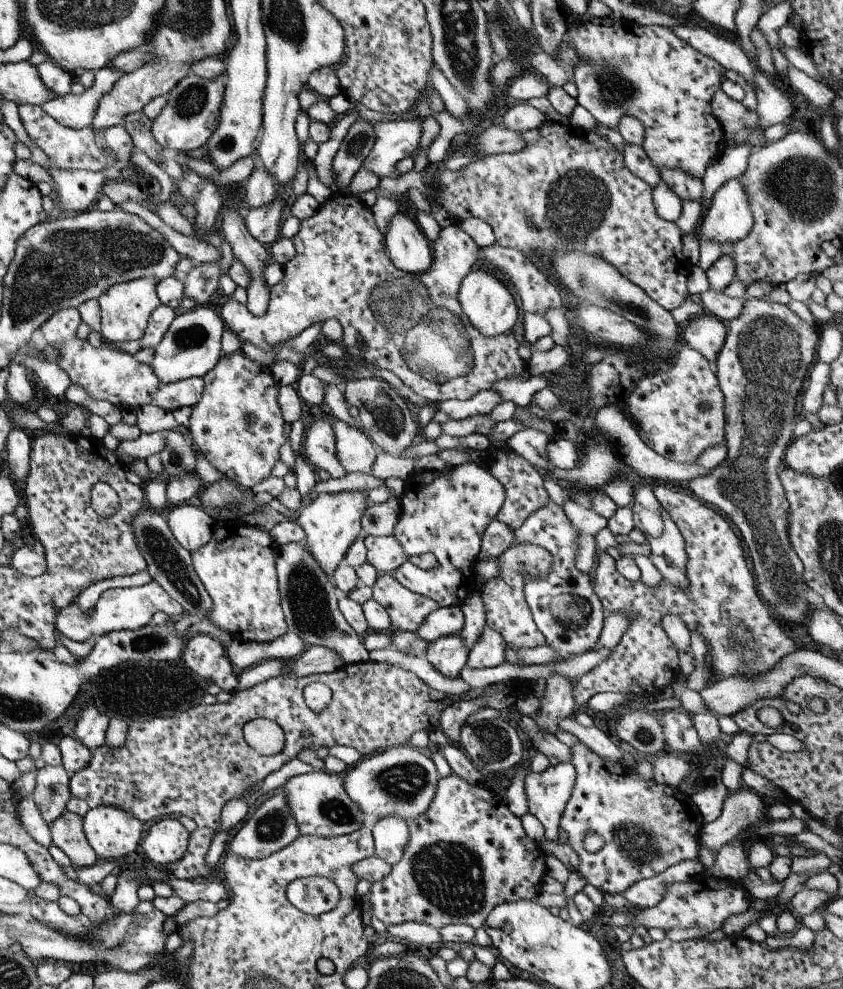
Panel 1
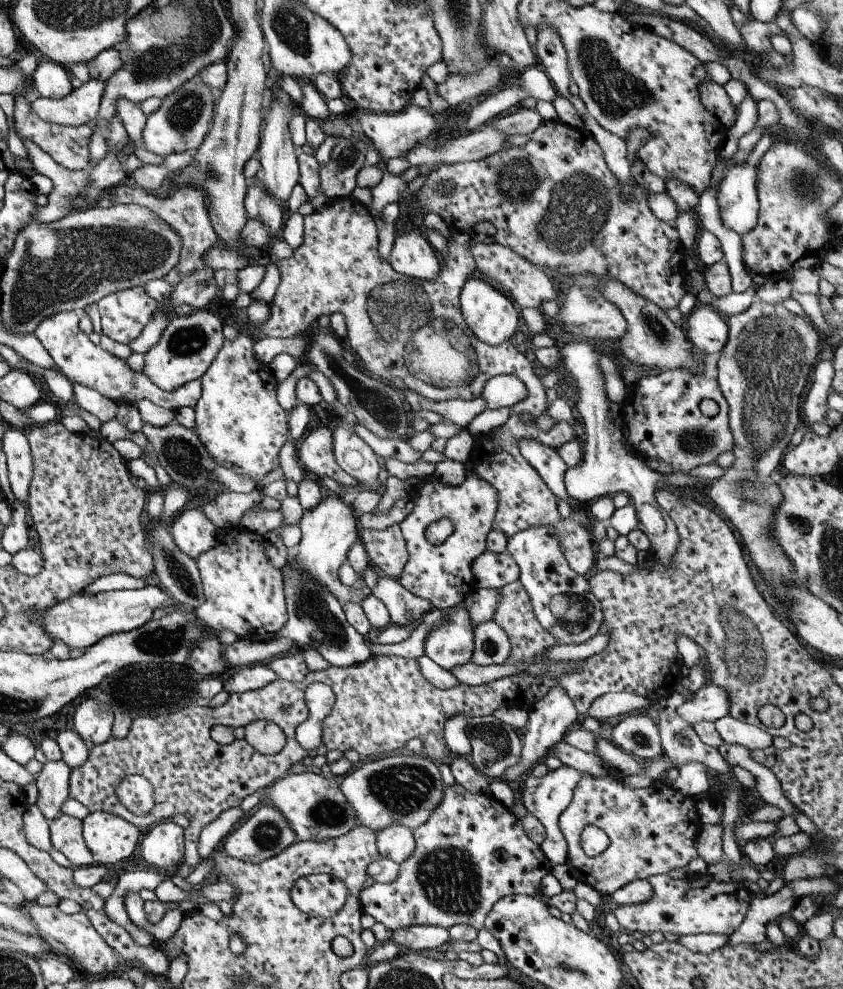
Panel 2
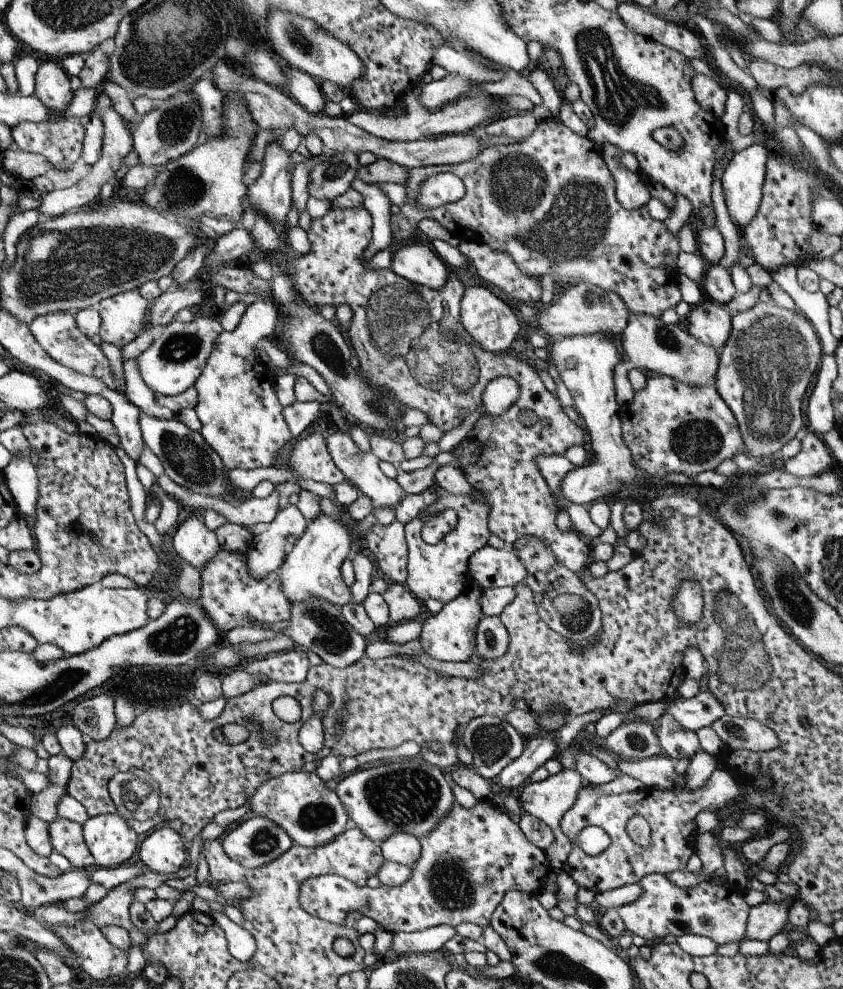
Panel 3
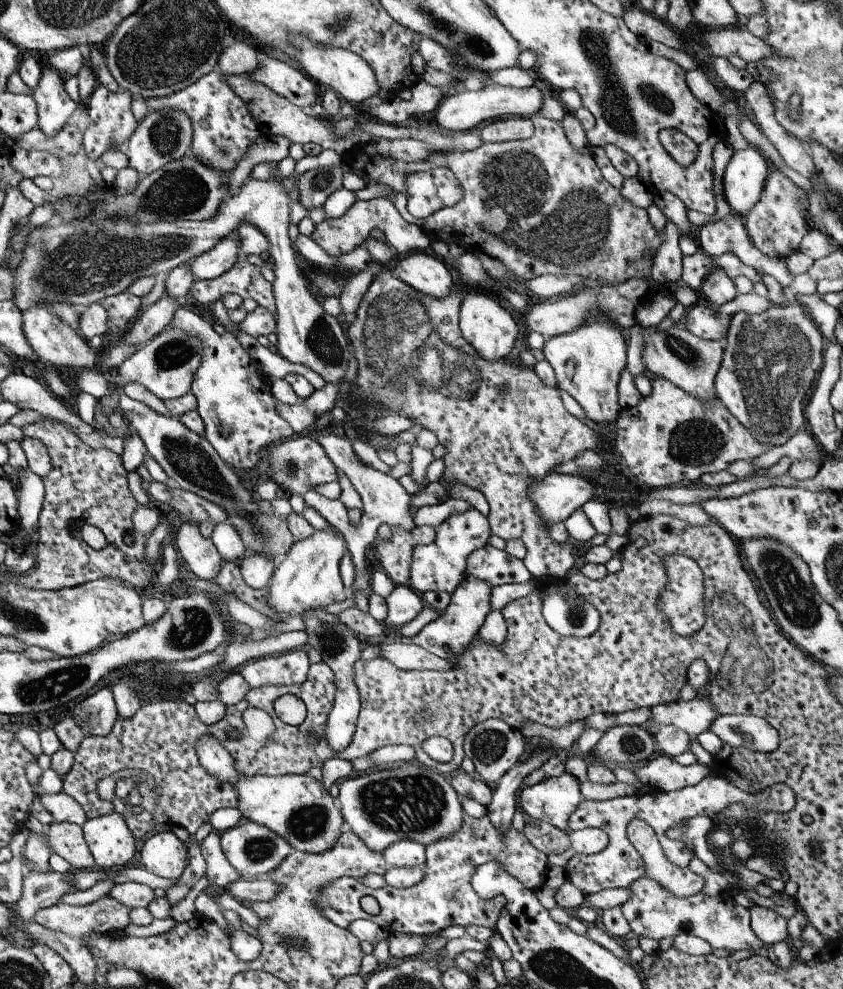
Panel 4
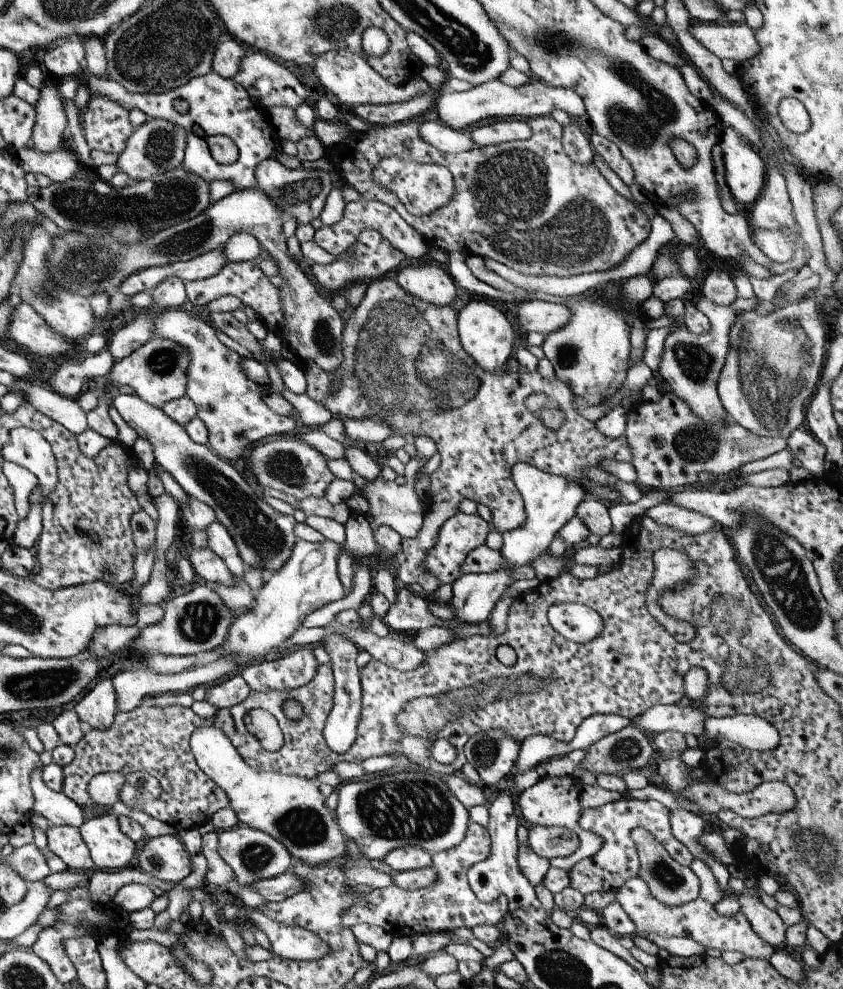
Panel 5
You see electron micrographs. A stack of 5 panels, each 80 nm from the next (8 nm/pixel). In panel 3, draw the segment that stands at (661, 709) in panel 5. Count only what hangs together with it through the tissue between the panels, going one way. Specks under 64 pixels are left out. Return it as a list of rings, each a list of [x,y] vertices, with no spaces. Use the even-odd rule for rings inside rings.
[[[704,688],[691,698],[673,701],[673,705],[668,706],[664,713],[669,713],[683,728],[695,732],[710,726],[724,714],[724,708],[708,688]]]

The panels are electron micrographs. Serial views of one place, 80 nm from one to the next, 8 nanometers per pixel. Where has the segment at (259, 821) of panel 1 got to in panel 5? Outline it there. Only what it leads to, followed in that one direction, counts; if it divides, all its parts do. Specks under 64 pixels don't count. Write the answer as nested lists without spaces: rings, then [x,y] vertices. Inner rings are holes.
[[[241,823],[233,828],[217,833],[217,854],[229,866],[231,878],[235,879],[240,888],[249,886],[251,882],[265,880],[281,875],[291,866],[290,855],[283,846],[261,830],[251,830]]]

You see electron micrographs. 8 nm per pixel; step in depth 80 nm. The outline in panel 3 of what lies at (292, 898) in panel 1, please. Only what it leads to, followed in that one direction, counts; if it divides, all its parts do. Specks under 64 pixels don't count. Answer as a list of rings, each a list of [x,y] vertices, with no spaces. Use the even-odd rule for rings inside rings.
[[[490,799],[476,801],[469,809],[463,808],[455,801],[448,813],[436,822],[432,831],[421,835],[417,840],[420,844],[419,856],[409,867],[410,877],[400,885],[388,887],[380,884],[375,888],[369,888],[362,882],[347,880],[336,874],[317,875],[300,882],[299,906],[312,917],[330,923],[342,923],[349,911],[359,911],[363,917],[371,918],[383,930],[392,933],[420,931],[437,925],[454,927],[461,923],[473,923],[483,928],[507,891],[522,891],[525,894],[536,895],[543,888],[551,871],[544,851],[527,841],[519,824],[512,822],[506,812],[498,811]]]

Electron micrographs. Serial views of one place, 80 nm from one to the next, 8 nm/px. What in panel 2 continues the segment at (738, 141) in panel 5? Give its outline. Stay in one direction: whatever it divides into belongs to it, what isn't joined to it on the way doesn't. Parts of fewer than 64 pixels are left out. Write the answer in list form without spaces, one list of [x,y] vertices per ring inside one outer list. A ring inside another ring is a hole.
[[[772,130],[763,132],[751,149],[749,158],[742,165],[727,167],[727,172],[716,189],[716,203],[721,224],[739,237],[747,234],[755,226],[758,209],[755,190],[756,166],[758,158],[773,144],[774,139]]]

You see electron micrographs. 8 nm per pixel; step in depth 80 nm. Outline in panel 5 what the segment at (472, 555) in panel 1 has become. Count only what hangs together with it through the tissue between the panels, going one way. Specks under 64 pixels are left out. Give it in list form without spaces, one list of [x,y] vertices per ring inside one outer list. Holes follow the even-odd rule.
[[[457,513],[451,516],[441,528],[439,528],[438,540],[435,542],[437,546],[433,546],[427,554],[425,554],[425,570],[437,578],[439,585],[451,585],[457,578],[459,578],[459,566],[465,559],[465,556],[484,545],[487,534],[489,533],[489,526],[485,523],[483,518],[480,518],[476,513],[465,515]]]

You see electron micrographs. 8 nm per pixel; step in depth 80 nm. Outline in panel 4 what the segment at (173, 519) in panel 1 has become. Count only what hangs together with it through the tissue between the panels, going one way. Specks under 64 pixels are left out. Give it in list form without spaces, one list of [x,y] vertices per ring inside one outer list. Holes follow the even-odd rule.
[[[182,524],[169,541],[175,543],[174,548],[179,551],[180,558],[193,578],[210,581],[217,576],[222,559],[210,538],[199,536],[196,526]]]

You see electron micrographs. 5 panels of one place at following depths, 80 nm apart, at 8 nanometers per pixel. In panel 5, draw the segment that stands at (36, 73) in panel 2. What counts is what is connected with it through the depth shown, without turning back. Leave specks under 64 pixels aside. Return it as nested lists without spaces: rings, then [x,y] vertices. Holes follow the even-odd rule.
[[[49,77],[39,89],[39,98],[35,102],[34,126],[29,145],[43,154],[59,149],[67,133],[65,108],[59,94]]]

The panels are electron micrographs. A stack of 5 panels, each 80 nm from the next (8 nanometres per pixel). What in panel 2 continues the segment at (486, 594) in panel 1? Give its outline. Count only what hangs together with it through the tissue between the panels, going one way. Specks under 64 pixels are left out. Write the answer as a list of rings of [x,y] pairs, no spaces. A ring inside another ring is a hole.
[[[519,579],[505,583],[496,591],[500,594],[500,597],[495,605],[491,620],[507,635],[510,644],[510,653],[505,663],[530,663],[535,659],[545,661],[542,658],[542,652],[557,644],[555,639],[541,628],[534,617],[528,594]]]

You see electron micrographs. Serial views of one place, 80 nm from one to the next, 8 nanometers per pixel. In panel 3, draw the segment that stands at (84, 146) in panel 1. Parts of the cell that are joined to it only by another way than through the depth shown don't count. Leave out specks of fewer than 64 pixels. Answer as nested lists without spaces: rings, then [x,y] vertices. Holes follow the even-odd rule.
[[[55,119],[54,121],[21,121],[12,126],[10,130],[14,147],[26,153],[43,155],[53,169],[61,172],[71,170],[73,164],[79,160],[82,153],[84,139],[84,127],[77,121],[70,122],[67,119]]]

